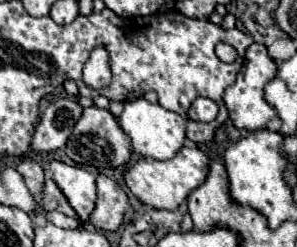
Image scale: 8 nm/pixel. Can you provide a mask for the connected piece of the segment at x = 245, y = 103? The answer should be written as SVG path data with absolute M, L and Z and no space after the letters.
M251 44L247 48L247 54L245 54L245 66L243 70L237 74L237 80L235 84L231 84L225 94L223 94L223 100L225 100L225 106L229 110L229 118L233 122L235 128L239 130L261 130L265 128L265 124L275 116L275 110L265 102L263 98L263 88L265 84L275 76L275 62L267 56L267 48L261 46L261 44Z

